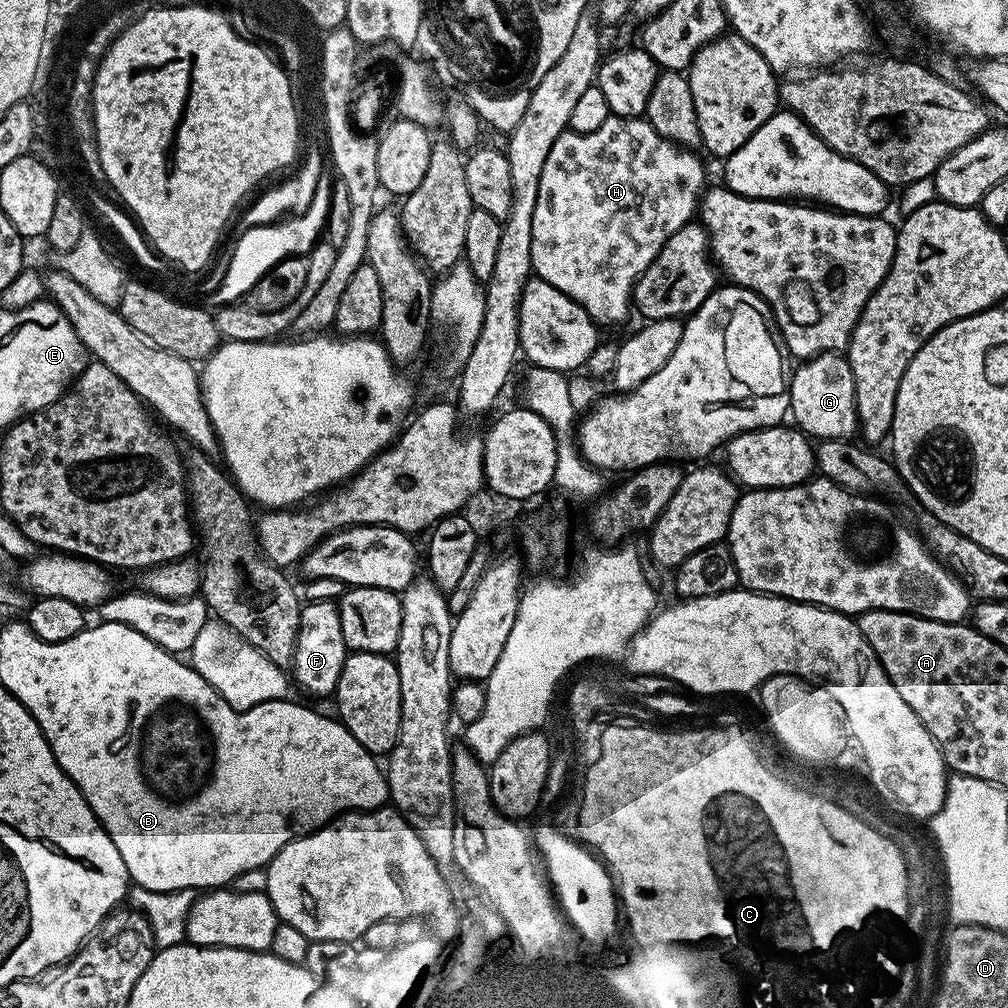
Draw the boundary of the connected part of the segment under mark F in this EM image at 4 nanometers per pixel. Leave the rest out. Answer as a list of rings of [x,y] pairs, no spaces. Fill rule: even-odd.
[[[335,599],[307,601],[300,610],[298,638],[290,665],[290,676],[295,686],[297,684],[302,691],[312,696],[331,697],[338,686],[338,678],[349,651],[346,638],[342,638],[339,603]]]

